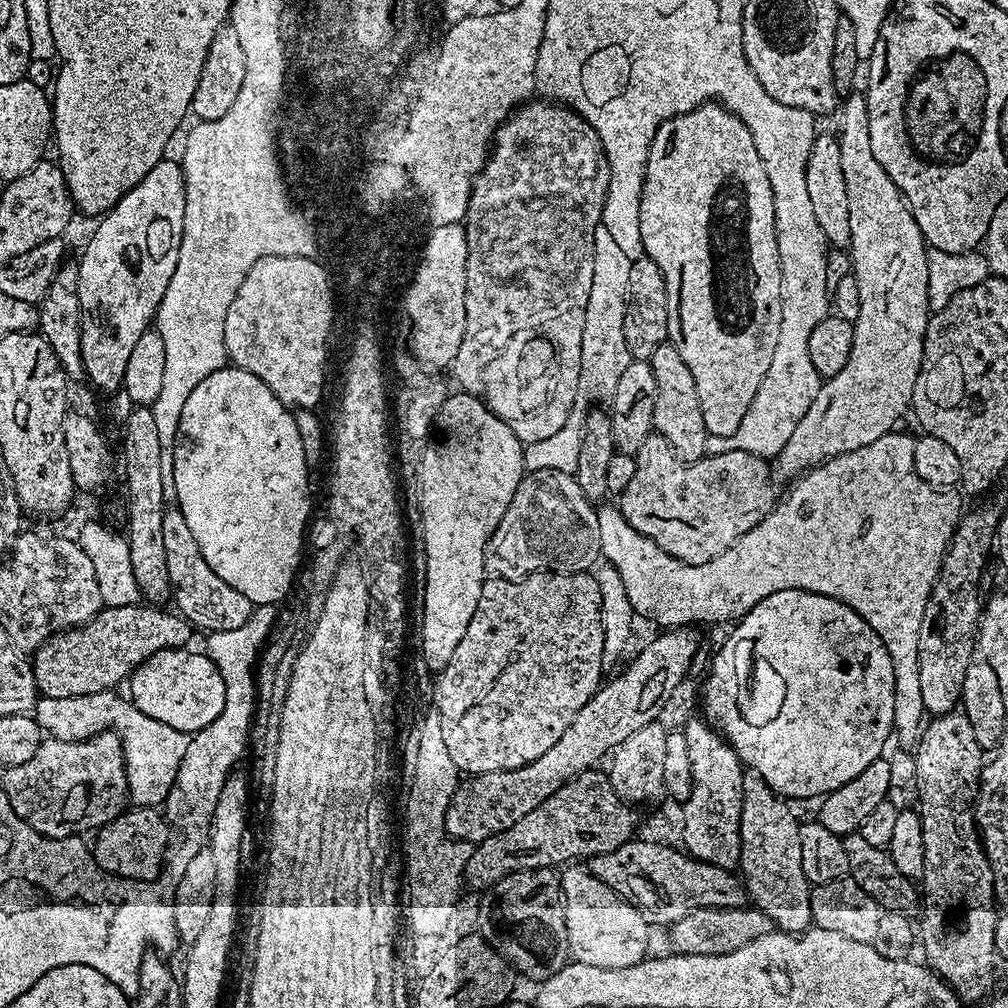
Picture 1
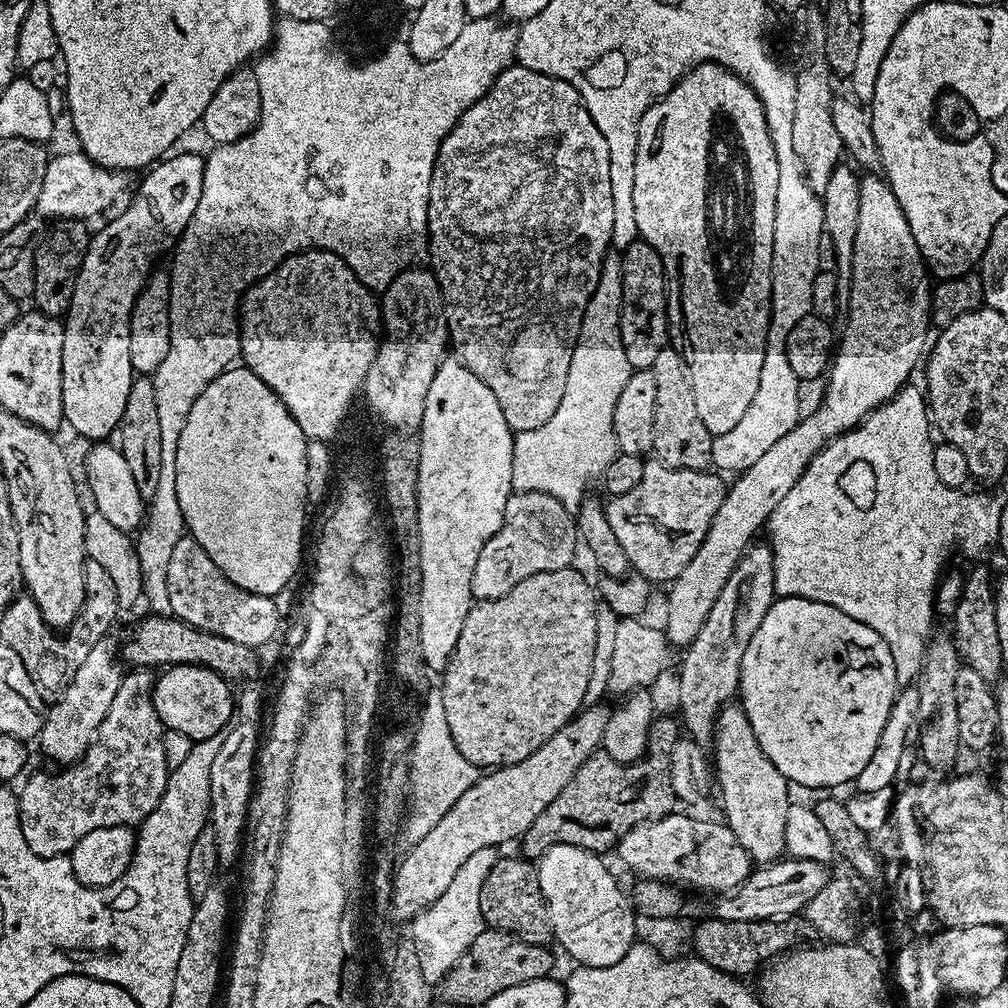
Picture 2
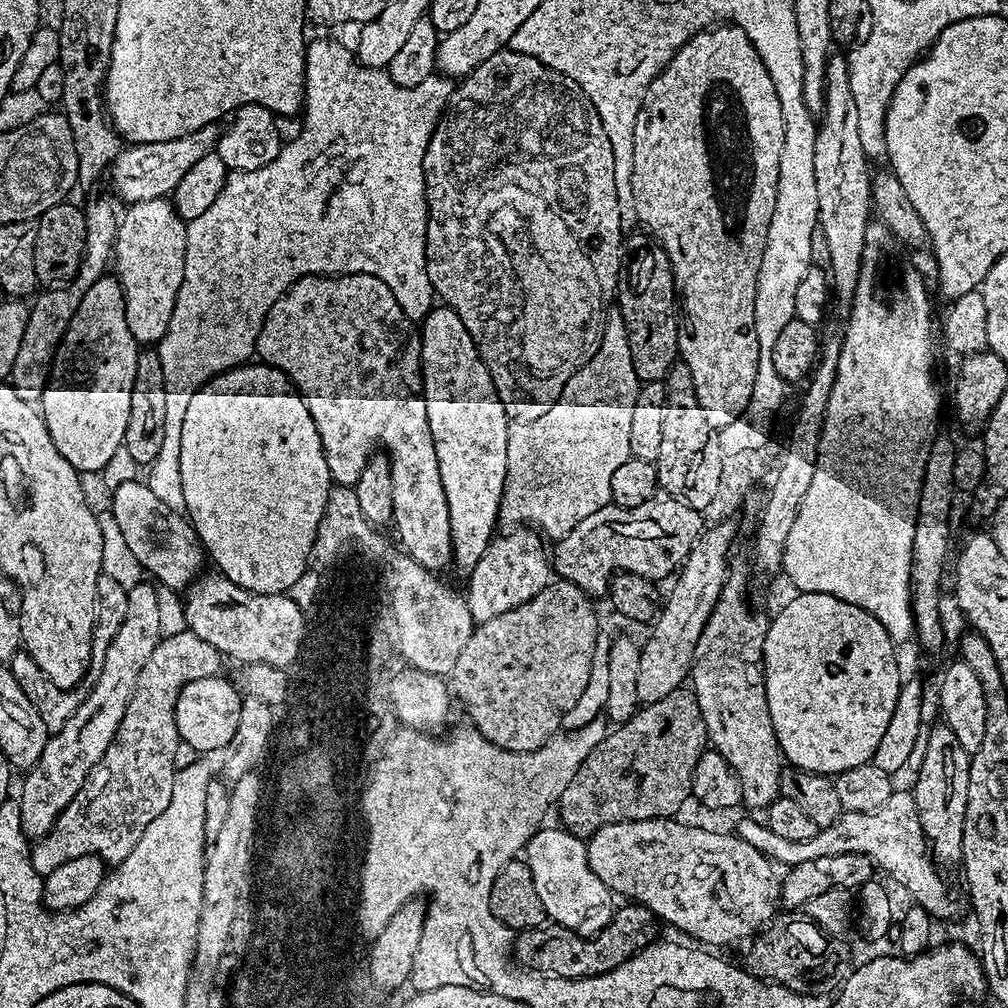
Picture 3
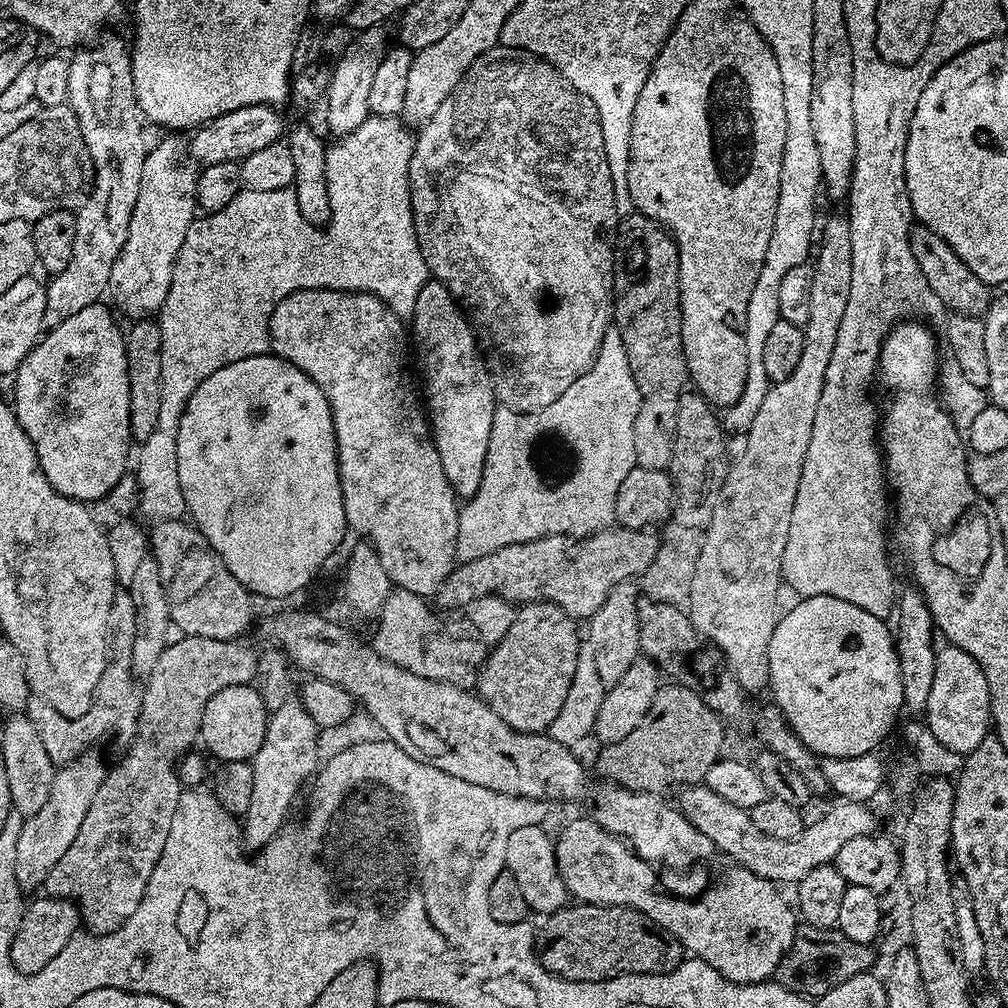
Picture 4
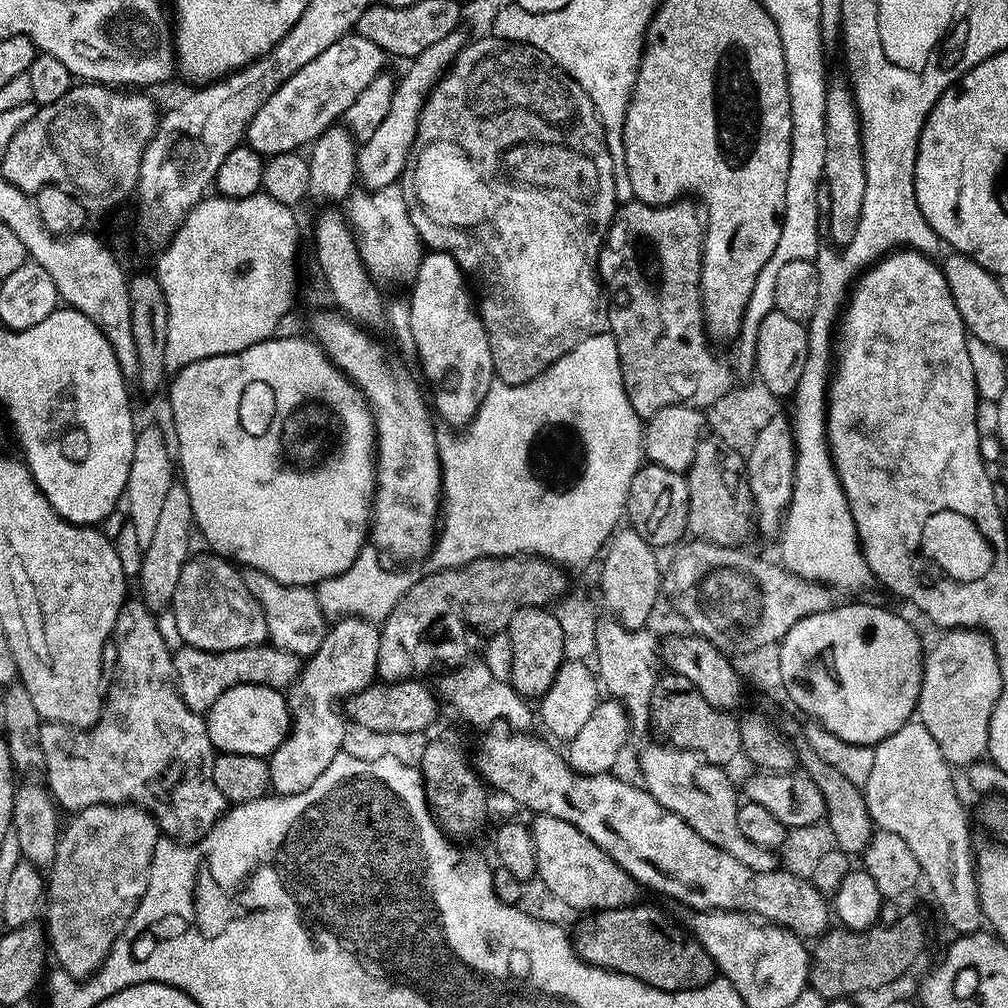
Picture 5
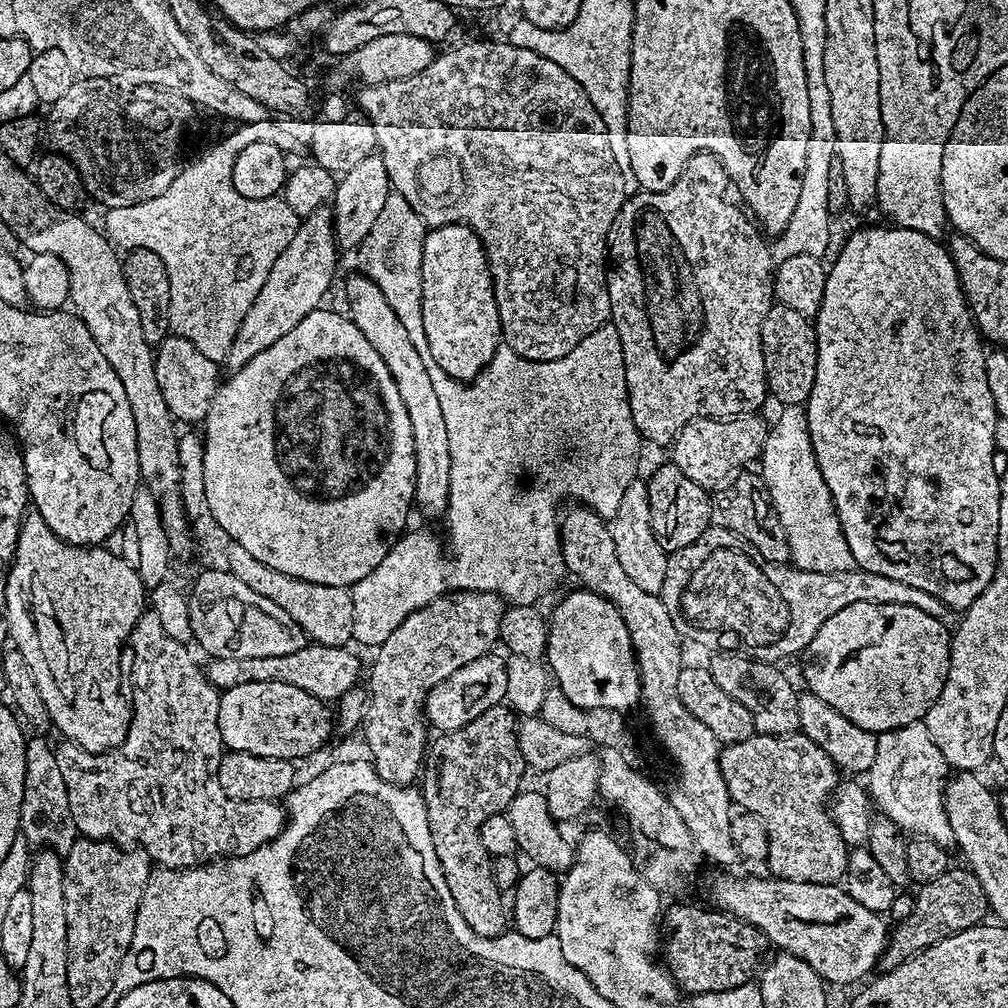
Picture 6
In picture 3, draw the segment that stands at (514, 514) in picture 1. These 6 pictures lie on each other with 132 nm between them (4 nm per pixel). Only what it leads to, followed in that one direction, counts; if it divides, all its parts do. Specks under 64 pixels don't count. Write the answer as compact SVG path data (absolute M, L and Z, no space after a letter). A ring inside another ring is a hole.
M516 526L493 535L488 549L471 568L466 597L476 622L489 620L517 608L542 591L550 583L550 560L544 556L544 544L539 531L528 526ZM501 535L501 536L500 536ZM541 540L541 541L540 541ZM549 572L549 576L548 576Z

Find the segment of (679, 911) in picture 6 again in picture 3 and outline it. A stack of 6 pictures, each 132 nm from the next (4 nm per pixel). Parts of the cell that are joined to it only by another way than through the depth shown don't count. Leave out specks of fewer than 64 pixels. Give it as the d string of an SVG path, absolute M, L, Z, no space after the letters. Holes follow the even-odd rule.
M628 902L625 905L625 908L617 907L608 925L592 936L580 936L561 924L551 922L545 923L543 927L517 931L514 936L515 963L529 972L542 972L546 976L561 976L567 980L581 980L583 976L600 976L603 972L609 972L657 939L658 920L652 915L651 910L635 902Z

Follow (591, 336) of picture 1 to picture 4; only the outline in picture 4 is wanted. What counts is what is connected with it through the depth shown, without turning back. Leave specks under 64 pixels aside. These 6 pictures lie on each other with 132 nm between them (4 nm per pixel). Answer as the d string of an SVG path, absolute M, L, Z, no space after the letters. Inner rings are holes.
M609 326L602 338L600 348L596 351L596 360L588 371L583 372L550 406L546 406L537 412L516 412L513 408L503 406L497 407L494 414L494 422L490 430L490 446L486 450L486 466L482 470L482 482L473 496L463 501L460 510L460 521L458 522L458 542L456 543L457 561L463 562L482 558L482 554L490 554L494 550L502 550L502 546L521 544L537 540L543 536L575 536L583 538L594 532L600 532L603 528L609 527L616 519L616 495L618 486L622 486L626 474L636 467L636 455L634 454L634 418L638 414L638 406L642 399L640 387L634 382L634 374L630 370L630 358L626 358L626 346L622 342L622 334L615 326Z

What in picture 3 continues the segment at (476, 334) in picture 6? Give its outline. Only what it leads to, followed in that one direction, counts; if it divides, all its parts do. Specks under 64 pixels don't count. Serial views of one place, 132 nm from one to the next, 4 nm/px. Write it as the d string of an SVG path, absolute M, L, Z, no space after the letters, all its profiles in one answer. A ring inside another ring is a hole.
M447 306L433 307L424 317L422 327L418 332L422 387L434 454L438 456L438 474L446 492L452 560L458 567L471 570L497 531L510 421L502 402L490 394L490 374L455 310Z

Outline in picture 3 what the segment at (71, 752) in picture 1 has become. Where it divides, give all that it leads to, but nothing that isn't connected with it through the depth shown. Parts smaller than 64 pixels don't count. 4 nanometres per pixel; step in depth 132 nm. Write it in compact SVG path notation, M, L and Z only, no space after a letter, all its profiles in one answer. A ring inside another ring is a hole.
M183 632L173 636L165 636L154 646L154 654L146 658L146 666L138 674L138 682L134 686L134 694L126 706L126 714L122 714L122 722L114 742L106 750L106 754L96 763L94 770L86 778L82 790L74 794L70 806L62 810L57 818L56 825L49 830L39 841L30 848L30 859L34 870L40 877L46 877L50 870L58 870L62 862L70 862L70 858L83 856L98 856L105 865L117 866L128 855L134 846L138 846L138 838L170 806L170 794L174 791L174 778L176 777L176 751L181 738L176 725L176 703L178 694L190 682L198 678L210 678L221 671L222 657L210 642L202 642L198 634Z

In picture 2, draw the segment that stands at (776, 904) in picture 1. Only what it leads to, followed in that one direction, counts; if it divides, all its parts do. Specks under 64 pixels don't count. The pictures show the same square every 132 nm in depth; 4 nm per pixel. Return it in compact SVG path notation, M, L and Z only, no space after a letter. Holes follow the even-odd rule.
M729 702L725 704L724 709L716 715L716 735L710 745L711 751L716 751L716 758L714 754L714 780L718 785L718 792L720 788L720 796L724 799L724 816L728 829L734 834L734 838L738 838L738 842L742 846L742 850L748 852L748 856L757 865L767 866L777 859L784 852L784 835L786 834L786 810L790 803L790 797L788 797L788 791L790 791L790 785L788 779L776 769L774 762L770 762L770 758L766 758L766 754L762 754L762 746L758 746L758 738L754 738L754 730L750 726L750 722L746 718L744 709L740 707L739 703Z

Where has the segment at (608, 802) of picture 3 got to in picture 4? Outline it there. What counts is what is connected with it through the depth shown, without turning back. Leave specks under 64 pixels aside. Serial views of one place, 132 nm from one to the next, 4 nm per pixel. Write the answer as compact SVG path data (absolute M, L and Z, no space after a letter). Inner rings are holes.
M675 682L661 683L660 688L654 694L654 702L642 718L642 722L626 738L622 738L613 744L603 745L599 750L600 757L596 760L596 768L605 777L605 781L611 782L621 788L629 788L631 792L654 792L668 794L668 791L679 790L689 784L698 784L706 778L706 770L714 766L716 760L721 759L724 748L724 731L726 725L720 716L700 697L699 692L687 688L685 684Z

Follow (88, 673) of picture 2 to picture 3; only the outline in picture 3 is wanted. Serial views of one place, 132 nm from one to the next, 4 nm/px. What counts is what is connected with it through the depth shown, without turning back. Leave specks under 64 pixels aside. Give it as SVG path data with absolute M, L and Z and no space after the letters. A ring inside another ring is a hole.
M141 582L128 589L126 614L122 626L111 640L107 641L104 652L104 665L96 676L96 685L76 706L76 713L59 730L49 735L42 750L42 758L27 769L24 789L18 795L20 821L25 837L29 841L39 841L40 837L56 825L56 820L70 806L74 794L82 790L86 778L94 766L106 754L110 742L120 729L122 714L134 694L138 674L146 666L146 658L154 654L154 646L162 639L158 630L158 594L151 583Z

